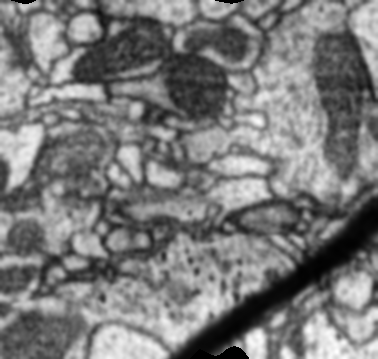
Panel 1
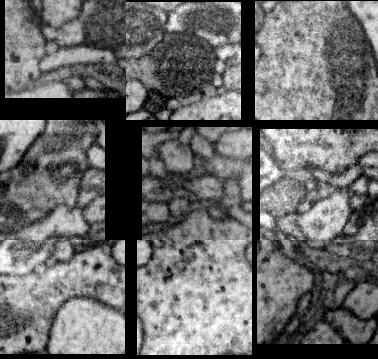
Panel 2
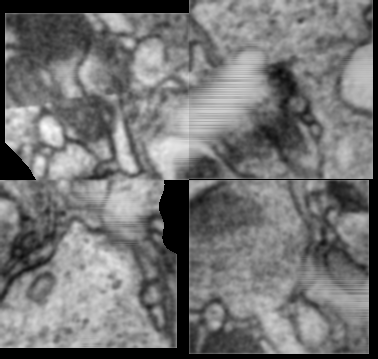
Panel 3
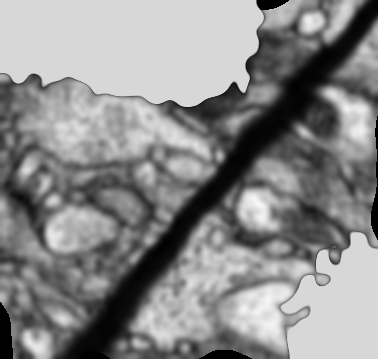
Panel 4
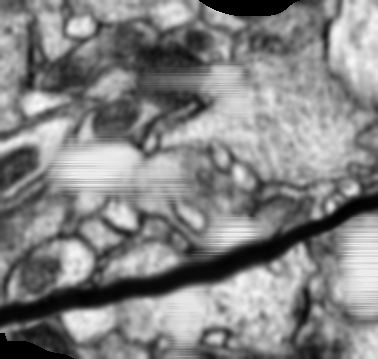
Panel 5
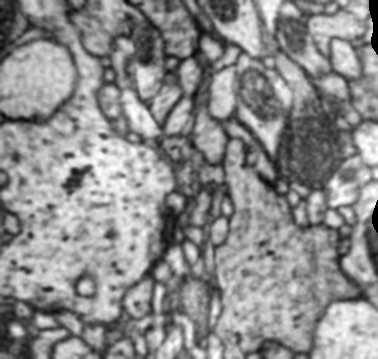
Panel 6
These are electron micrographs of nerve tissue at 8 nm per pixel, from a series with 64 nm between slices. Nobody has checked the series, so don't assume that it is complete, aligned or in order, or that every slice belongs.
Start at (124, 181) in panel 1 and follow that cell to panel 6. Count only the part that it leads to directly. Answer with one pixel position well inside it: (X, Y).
(190, 73)

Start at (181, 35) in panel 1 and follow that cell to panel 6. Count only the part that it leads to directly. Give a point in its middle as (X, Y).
(342, 188)

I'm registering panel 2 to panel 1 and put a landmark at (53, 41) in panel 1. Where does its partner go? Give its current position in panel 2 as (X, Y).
(64, 0)

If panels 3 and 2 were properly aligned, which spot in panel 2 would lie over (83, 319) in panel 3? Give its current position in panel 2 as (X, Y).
(218, 296)

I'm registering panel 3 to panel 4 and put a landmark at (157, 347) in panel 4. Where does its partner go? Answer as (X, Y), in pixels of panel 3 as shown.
(164, 330)

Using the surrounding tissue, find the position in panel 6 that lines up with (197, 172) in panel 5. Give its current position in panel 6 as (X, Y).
(214, 180)

